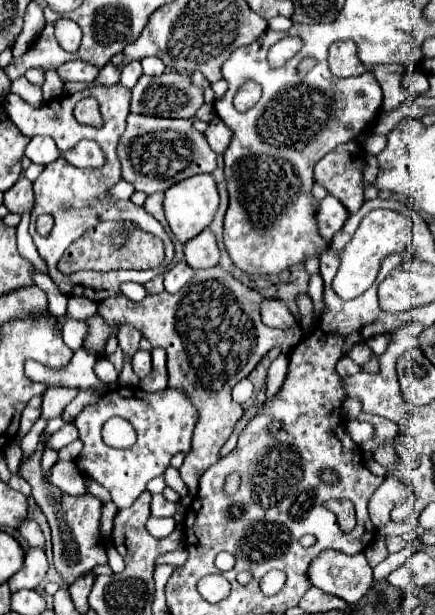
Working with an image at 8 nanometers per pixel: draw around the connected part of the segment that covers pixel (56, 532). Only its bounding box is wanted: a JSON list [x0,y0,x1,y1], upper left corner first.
[20,448,108,584]

